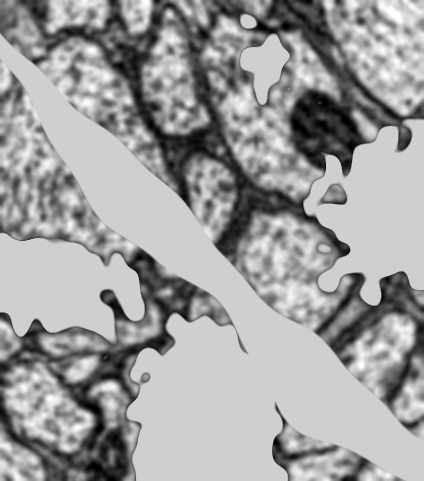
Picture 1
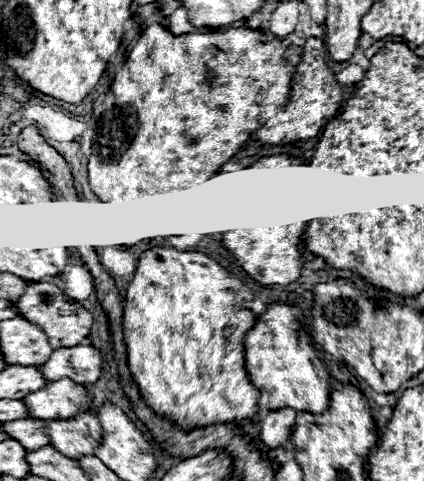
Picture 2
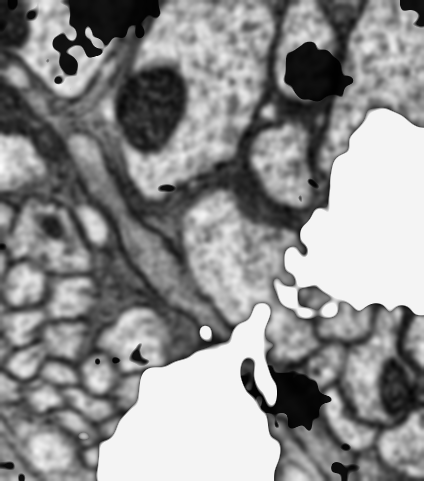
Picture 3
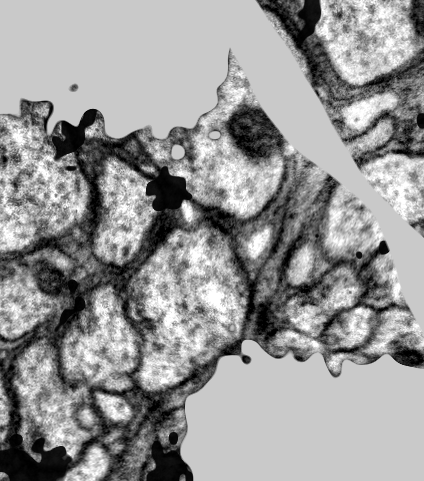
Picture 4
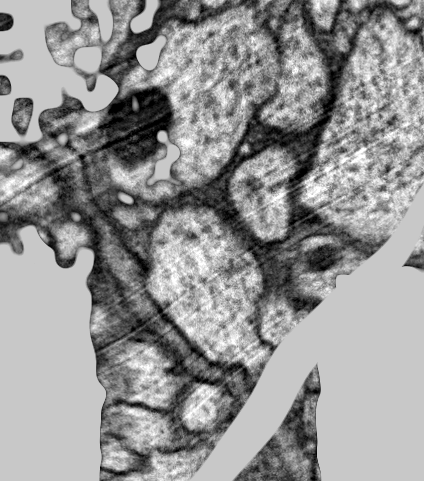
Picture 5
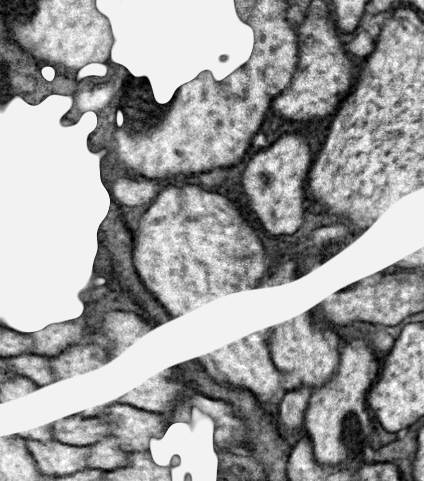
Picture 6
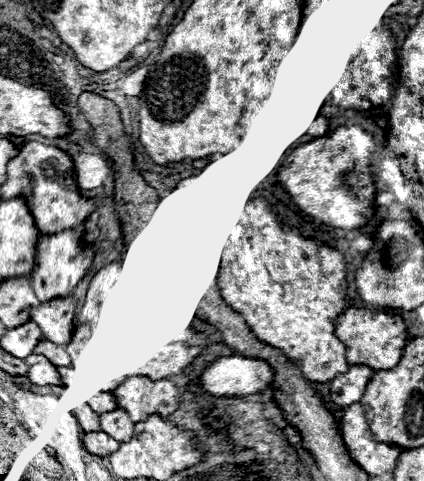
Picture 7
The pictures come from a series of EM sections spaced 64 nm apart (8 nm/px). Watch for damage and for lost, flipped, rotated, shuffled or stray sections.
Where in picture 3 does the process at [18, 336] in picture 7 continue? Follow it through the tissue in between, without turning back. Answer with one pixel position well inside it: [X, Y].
[22, 364]

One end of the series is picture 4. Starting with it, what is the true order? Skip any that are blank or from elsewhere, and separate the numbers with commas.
4, 2, 6, 5, 1, 7, 3

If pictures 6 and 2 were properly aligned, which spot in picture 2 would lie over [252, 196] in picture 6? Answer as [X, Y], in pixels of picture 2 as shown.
[234, 253]

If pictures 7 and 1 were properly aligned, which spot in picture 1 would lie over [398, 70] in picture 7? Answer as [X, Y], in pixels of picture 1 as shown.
[143, 104]

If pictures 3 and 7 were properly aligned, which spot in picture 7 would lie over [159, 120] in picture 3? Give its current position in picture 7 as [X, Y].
[180, 103]

